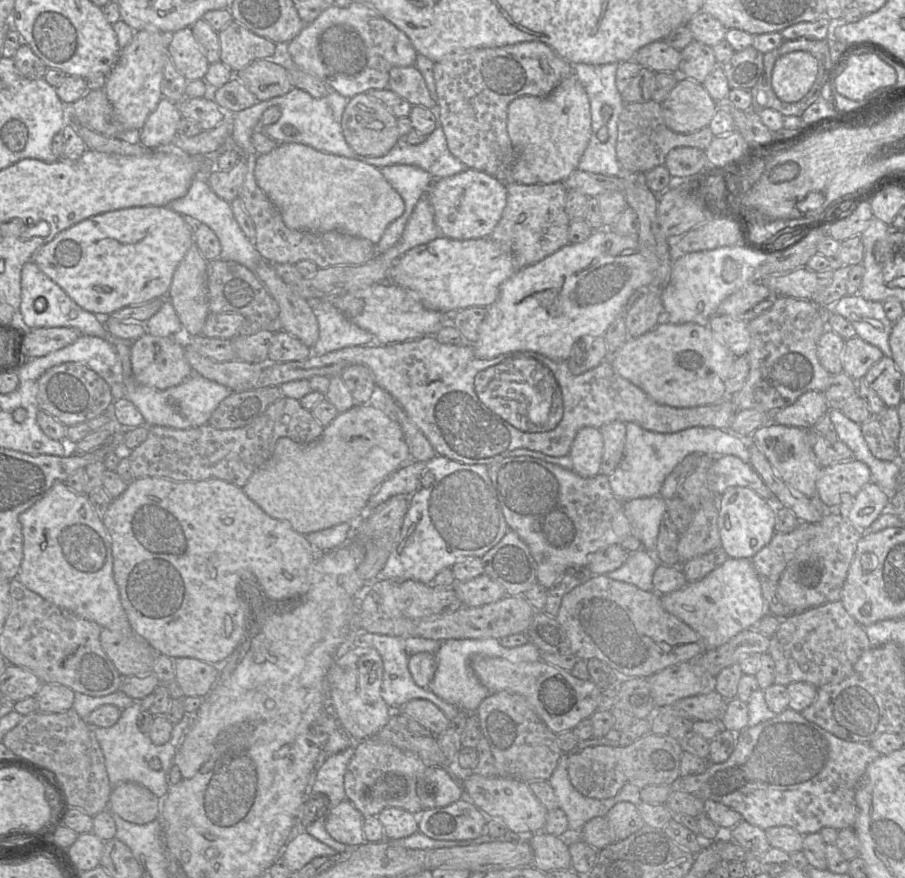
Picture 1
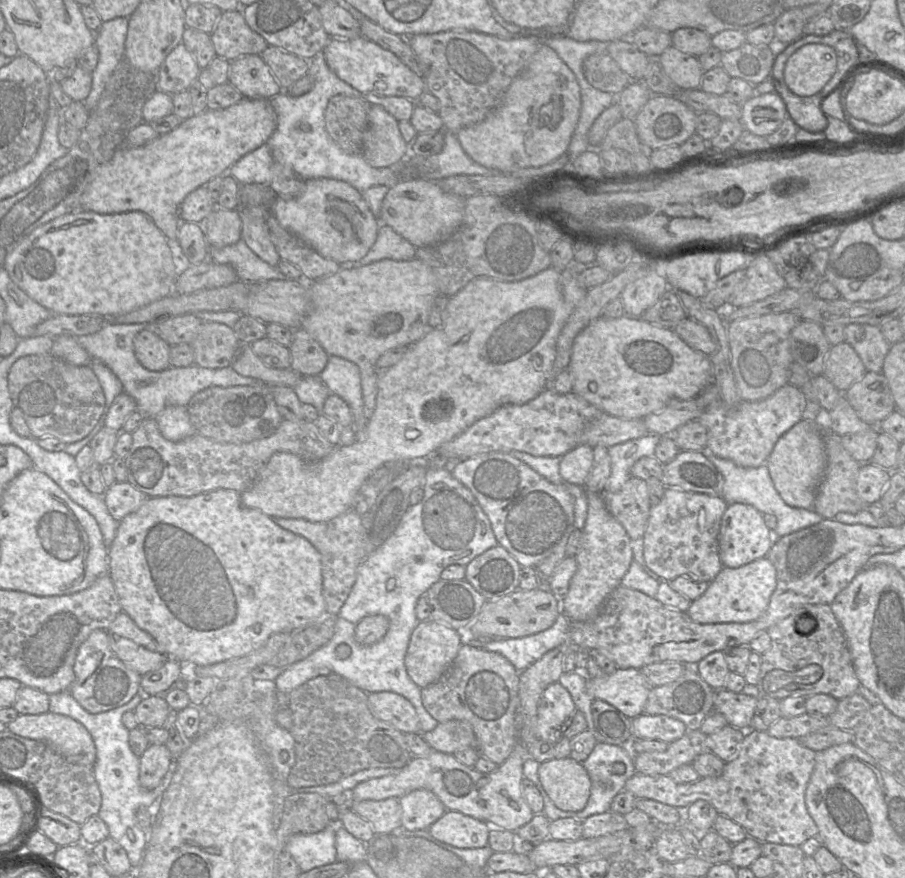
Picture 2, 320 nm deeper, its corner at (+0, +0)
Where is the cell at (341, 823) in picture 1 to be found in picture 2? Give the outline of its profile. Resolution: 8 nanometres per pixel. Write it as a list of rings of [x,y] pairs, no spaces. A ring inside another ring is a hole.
[[[520,741],[504,763],[490,773],[481,773],[460,763],[452,754],[432,751],[424,757],[413,757],[402,769],[393,774],[359,783],[350,793],[350,802],[401,798],[417,789],[432,791],[447,810],[461,812],[485,823],[493,823],[515,832],[527,824],[534,813],[527,804],[522,790],[523,763],[528,752]]]

